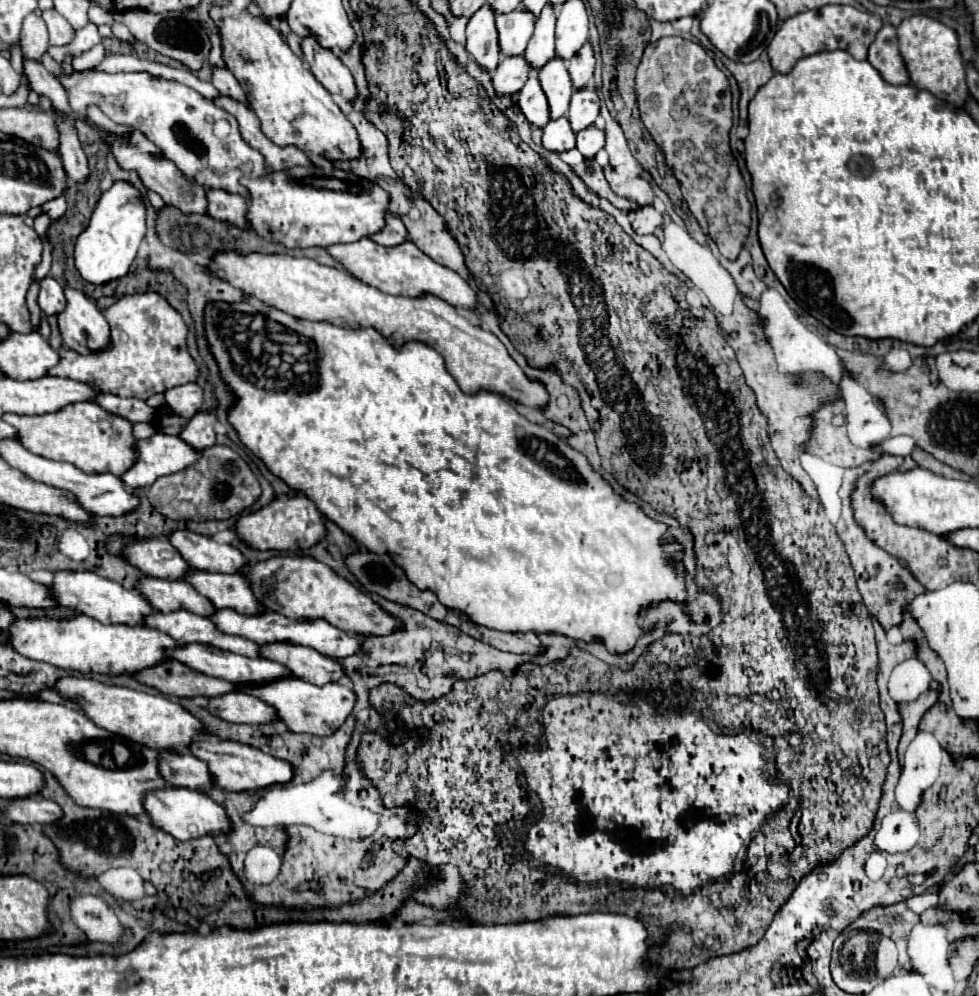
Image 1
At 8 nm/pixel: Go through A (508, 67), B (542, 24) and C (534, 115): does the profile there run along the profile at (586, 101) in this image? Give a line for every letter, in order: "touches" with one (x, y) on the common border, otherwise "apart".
A: apart
B: apart
C: apart

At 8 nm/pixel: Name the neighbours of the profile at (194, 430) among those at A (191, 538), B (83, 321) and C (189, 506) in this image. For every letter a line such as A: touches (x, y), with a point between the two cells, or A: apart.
A: apart
B: apart
C: touches (207, 447)

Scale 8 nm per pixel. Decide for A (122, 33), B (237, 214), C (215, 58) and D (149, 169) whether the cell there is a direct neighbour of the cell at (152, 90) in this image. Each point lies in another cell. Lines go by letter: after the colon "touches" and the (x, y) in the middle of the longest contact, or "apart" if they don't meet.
A: apart
B: touches (227, 191)
C: apart
D: touches (148, 139)

